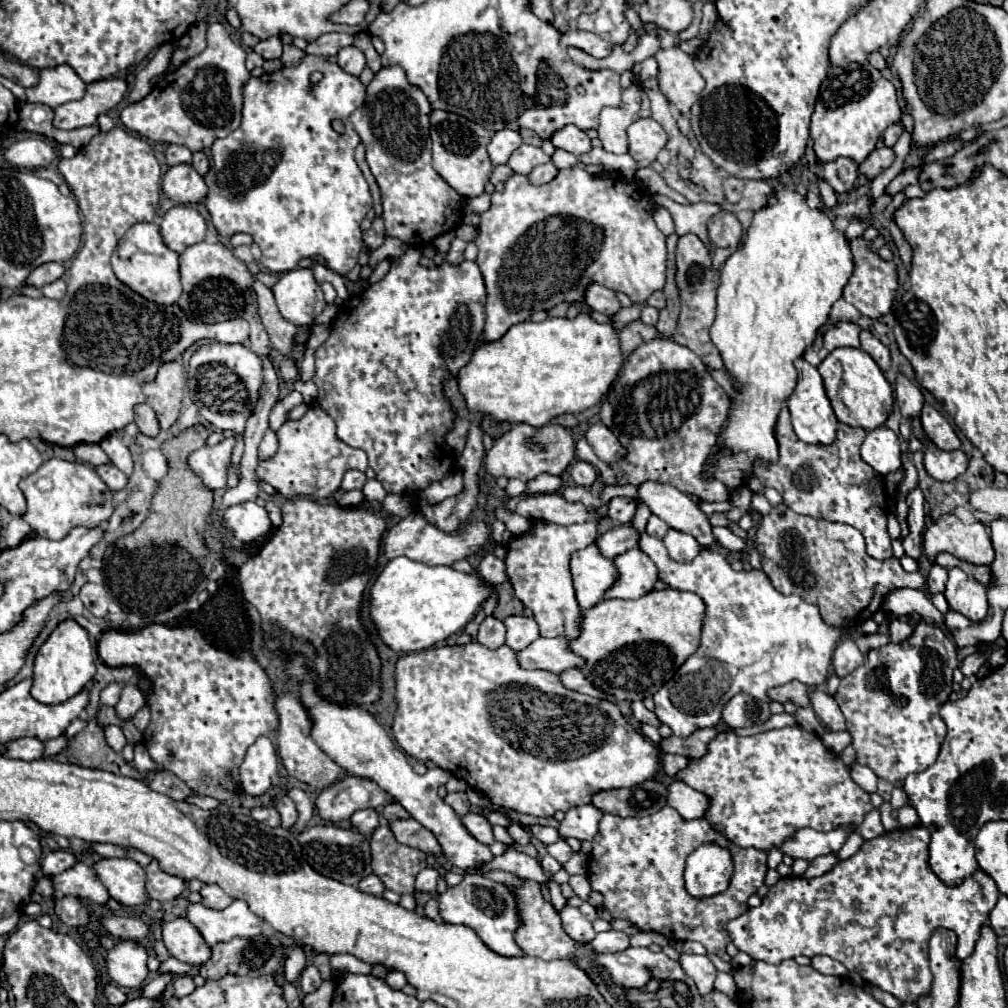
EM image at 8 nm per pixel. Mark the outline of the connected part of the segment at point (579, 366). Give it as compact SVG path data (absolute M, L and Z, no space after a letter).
M580 314L574 320L548 318L544 322L520 322L514 324L500 340L482 342L470 362L458 370L458 390L470 414L488 416L492 422L502 424L528 424L532 428L546 426L560 414L578 414L592 408L608 392L612 380L622 366L620 338L610 324L598 324L590 314Z

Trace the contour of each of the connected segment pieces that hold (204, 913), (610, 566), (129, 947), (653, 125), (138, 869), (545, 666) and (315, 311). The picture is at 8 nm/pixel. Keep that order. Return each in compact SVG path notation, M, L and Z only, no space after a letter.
M234 900L224 910L206 908L202 902L188 902L186 918L200 930L208 946L228 942L236 936L254 938L264 928L264 920L252 914L244 900Z
M590 544L584 550L578 550L570 558L570 572L576 590L576 600L582 610L598 604L616 580L616 566L612 560L604 558L596 544Z
M120 940L108 950L106 968L118 986L140 988L148 976L146 948L136 940Z
M638 118L628 128L628 154L638 166L650 166L666 142L664 128L652 118Z
M102 858L92 864L96 878L104 884L110 898L122 906L148 902L144 890L144 868L130 858Z
M538 638L524 650L516 654L518 664L526 670L548 670L560 674L560 670L568 668L580 668L584 664L582 658L572 654L568 650L568 640L566 638Z
M296 268L286 272L272 288L280 314L296 324L308 326L326 308L324 294L314 280L312 272L306 268Z

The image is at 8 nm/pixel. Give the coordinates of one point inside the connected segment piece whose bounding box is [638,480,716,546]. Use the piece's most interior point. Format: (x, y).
(676, 509)

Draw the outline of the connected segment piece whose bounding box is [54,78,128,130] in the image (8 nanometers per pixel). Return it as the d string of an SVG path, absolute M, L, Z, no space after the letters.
M110 78L88 84L82 100L66 102L54 110L54 126L62 130L74 130L96 124L98 114L114 108L126 94L128 82L124 78Z

